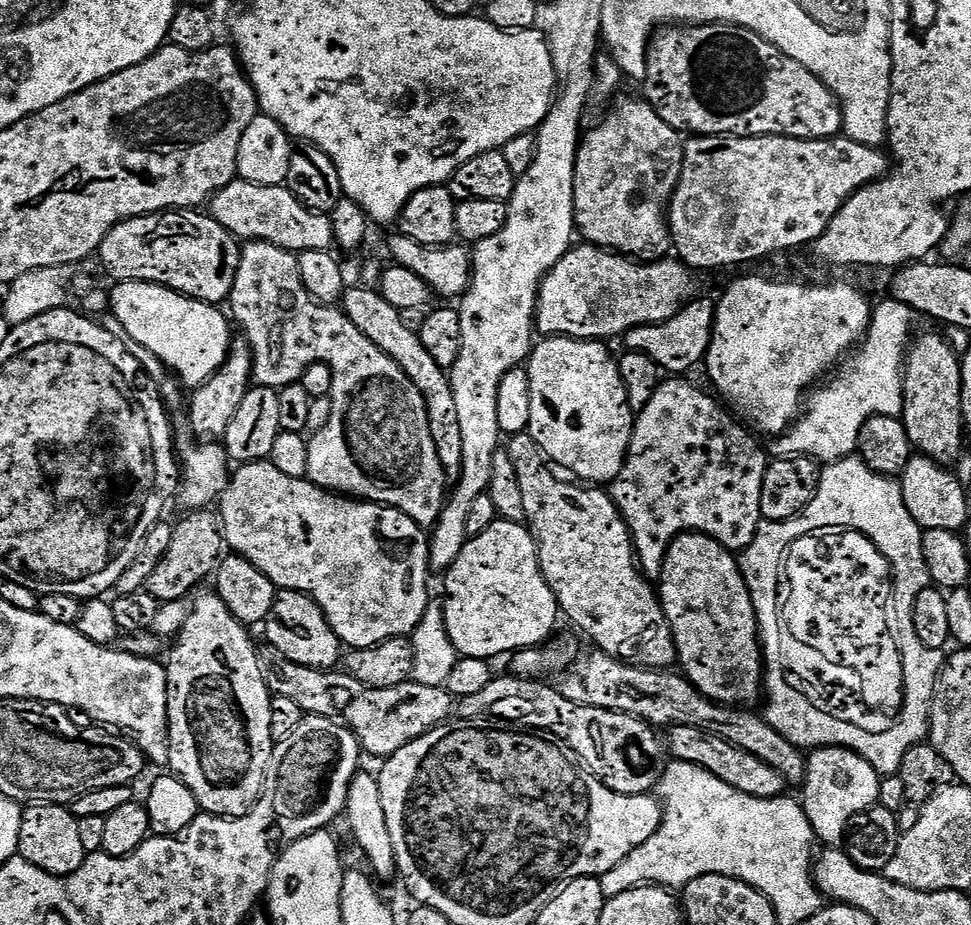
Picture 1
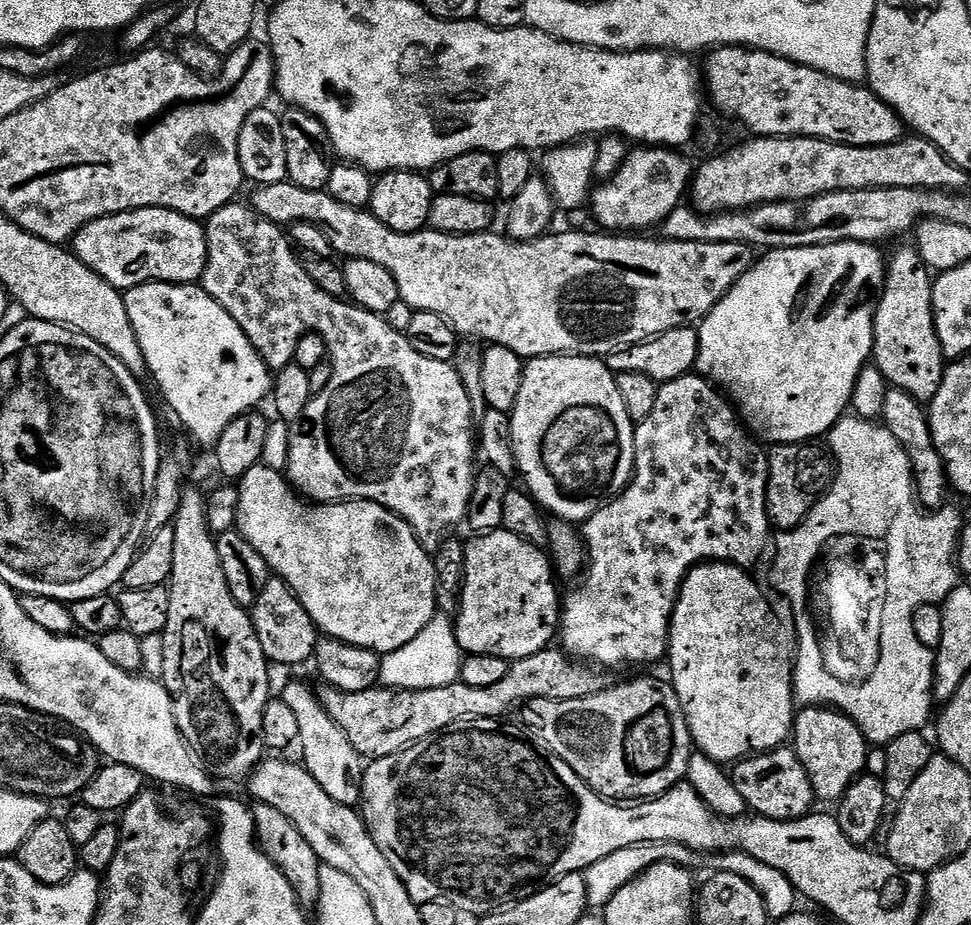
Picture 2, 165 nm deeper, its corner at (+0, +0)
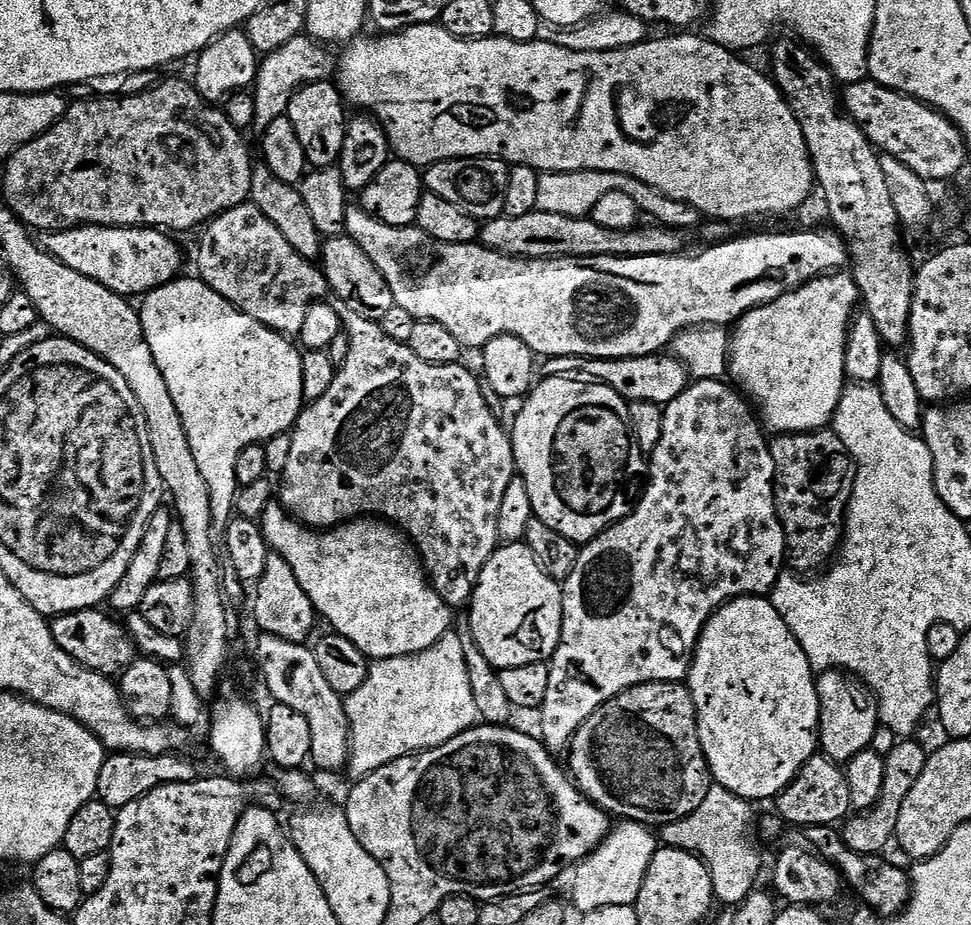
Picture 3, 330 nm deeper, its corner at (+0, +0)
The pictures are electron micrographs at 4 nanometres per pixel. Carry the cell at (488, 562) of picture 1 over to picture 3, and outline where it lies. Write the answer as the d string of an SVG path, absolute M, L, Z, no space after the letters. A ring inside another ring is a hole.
M523 542L504 544L488 559L476 583L470 601L472 632L482 654L497 670L514 666L530 666L551 661L560 644L564 617L564 594L561 585L548 577Z

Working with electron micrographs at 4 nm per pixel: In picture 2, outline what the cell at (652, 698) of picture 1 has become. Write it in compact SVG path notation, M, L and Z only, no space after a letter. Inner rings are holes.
M545 650L529 660L519 661L514 671L496 688L475 688L457 682L450 687L431 688L426 692L385 690L380 686L368 692L343 692L324 686L319 689L318 695L320 704L334 718L334 722L338 722L352 745L360 751L361 757L386 760L396 758L399 752L406 751L419 740L439 737L457 726L475 725L472 724L475 720L496 720L529 702L580 700L601 691L602 684L591 672L591 667L577 662L563 650L552 651Z

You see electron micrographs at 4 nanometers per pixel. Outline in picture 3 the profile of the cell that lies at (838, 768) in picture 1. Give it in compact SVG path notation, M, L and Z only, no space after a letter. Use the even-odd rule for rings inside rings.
M832 671L822 673L816 681L816 693L820 703L820 743L823 755L837 762L853 760L858 754L869 751L872 747L874 734L880 727L880 701L877 695L856 676L846 671Z

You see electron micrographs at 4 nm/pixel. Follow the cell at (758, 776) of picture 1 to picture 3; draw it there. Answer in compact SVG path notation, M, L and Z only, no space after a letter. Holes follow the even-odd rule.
M817 754L810 757L795 779L775 797L775 804L775 811L785 825L797 824L801 830L836 826L847 821L853 811L852 784L848 780L847 771L837 761Z

